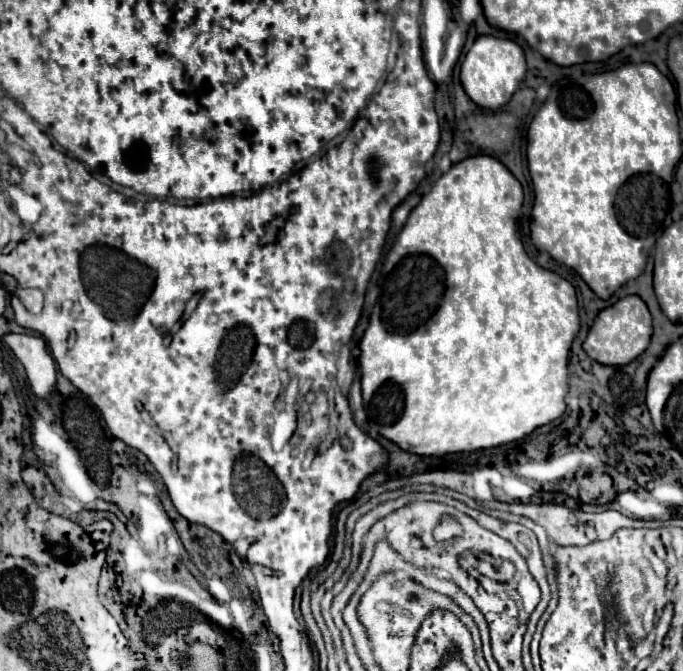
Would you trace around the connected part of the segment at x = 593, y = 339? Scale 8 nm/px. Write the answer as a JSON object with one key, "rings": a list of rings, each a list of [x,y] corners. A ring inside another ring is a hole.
{"rings":[[[624,296],[616,304],[604,308],[596,316],[596,320],[584,340],[584,350],[590,358],[598,360],[600,364],[624,366],[648,348],[650,336],[652,336],[652,316],[650,316],[644,300],[640,296]]]}

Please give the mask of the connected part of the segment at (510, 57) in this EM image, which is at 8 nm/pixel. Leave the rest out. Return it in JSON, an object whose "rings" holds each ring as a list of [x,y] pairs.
{"rings":[[[478,36],[472,48],[468,50],[468,54],[464,56],[464,62],[460,68],[460,82],[466,94],[478,106],[496,110],[512,98],[524,74],[526,74],[524,52],[516,42],[506,40],[506,38],[494,38],[494,36]]]}

